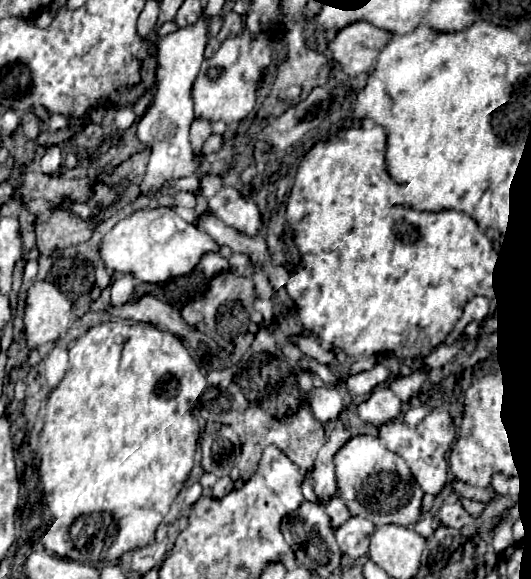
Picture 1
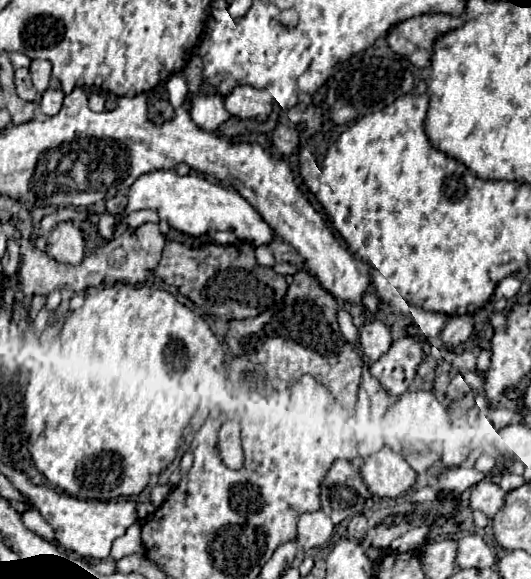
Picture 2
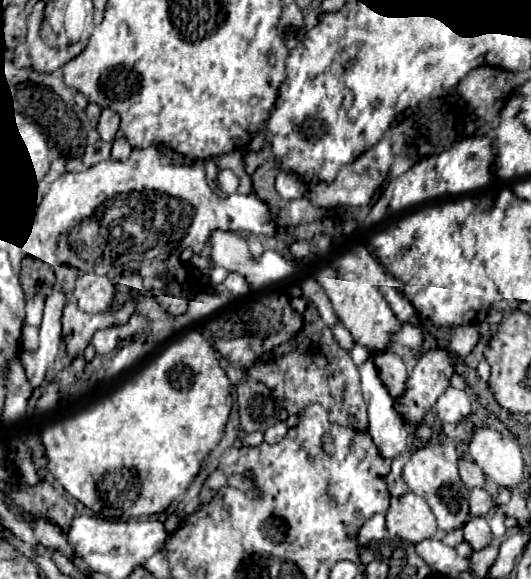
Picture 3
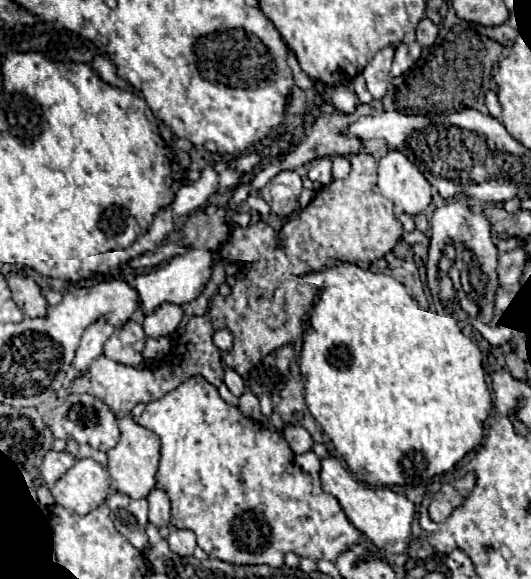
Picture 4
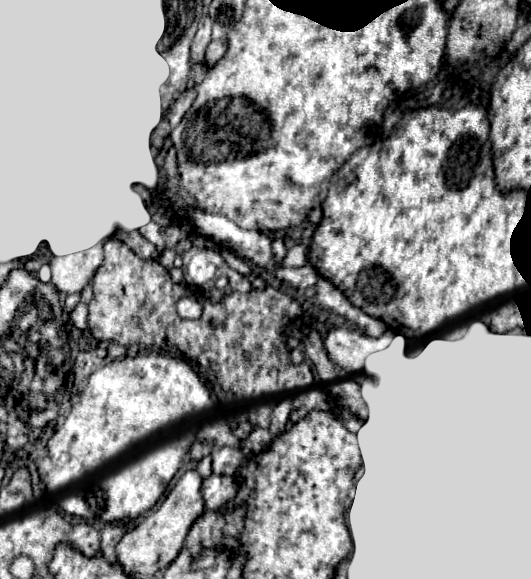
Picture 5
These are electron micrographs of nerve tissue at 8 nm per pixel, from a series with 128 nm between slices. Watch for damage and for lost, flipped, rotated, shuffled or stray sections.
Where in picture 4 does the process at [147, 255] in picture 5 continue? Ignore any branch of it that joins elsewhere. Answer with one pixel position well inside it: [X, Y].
[341, 167]

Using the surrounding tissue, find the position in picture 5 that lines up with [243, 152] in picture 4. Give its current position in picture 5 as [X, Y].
[239, 220]

